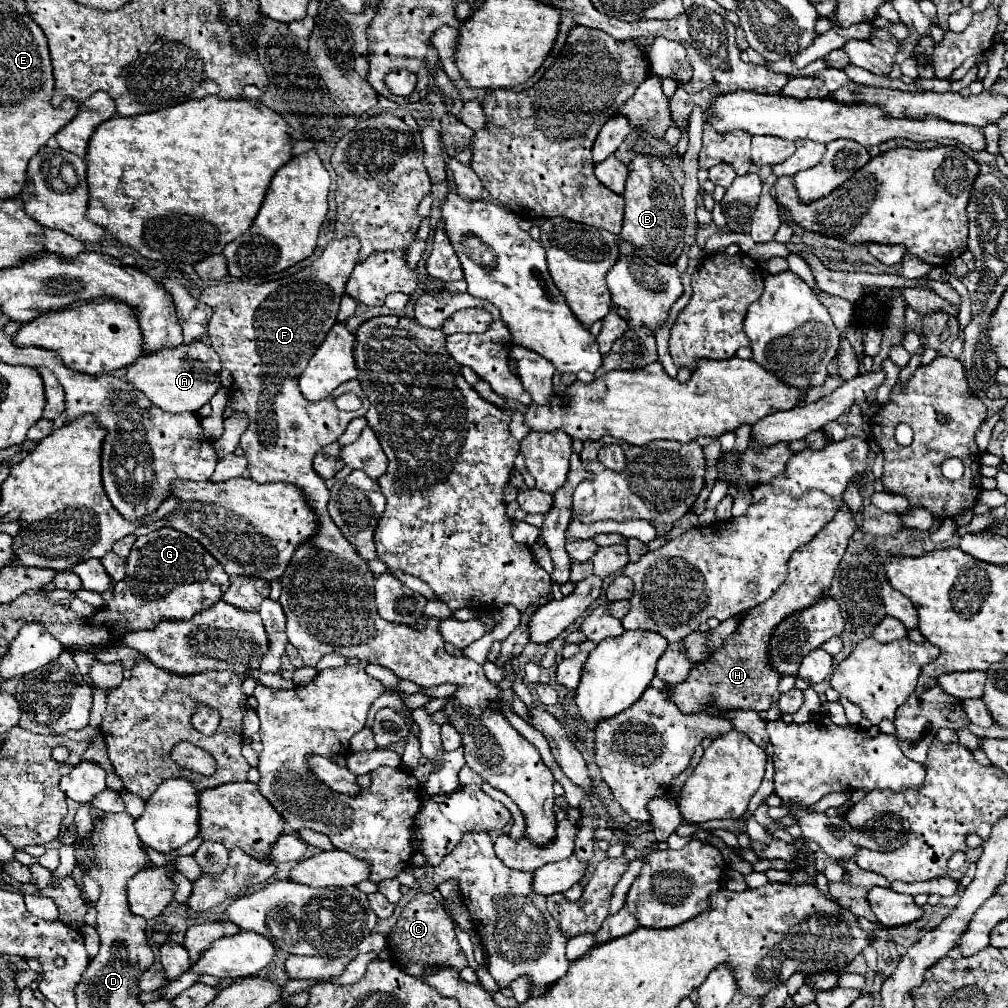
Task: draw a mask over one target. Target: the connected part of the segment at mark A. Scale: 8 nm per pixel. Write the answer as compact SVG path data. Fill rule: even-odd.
M204 341L180 345L176 349L162 349L154 355L138 357L134 365L130 365L126 379L134 383L144 395L160 409L168 413L186 413L200 411L214 393L220 389L220 357L216 351Z

